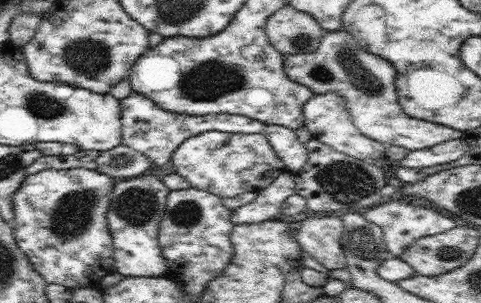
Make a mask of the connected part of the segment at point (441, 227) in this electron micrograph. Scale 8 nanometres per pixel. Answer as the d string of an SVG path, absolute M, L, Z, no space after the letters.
M402 199L388 200L388 203L380 203L363 213L367 220L382 228L384 245L396 257L400 257L400 254L412 243L418 241L420 237L444 233L456 225L453 219L440 215L438 211L432 211L428 207L420 207L420 205L412 205L412 201L402 201Z

